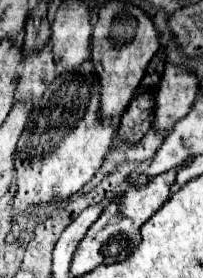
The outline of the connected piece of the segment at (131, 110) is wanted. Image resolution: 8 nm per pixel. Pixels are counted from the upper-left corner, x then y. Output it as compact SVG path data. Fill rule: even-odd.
M153 90L137 94L119 120L117 134L129 144L137 144L153 122Z

